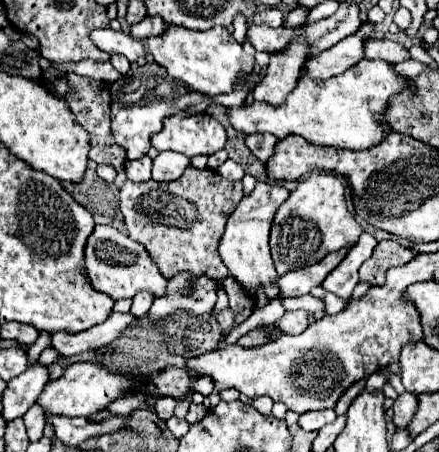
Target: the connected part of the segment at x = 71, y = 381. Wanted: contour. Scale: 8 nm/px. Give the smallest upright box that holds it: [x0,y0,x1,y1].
[38,362,134,416]

